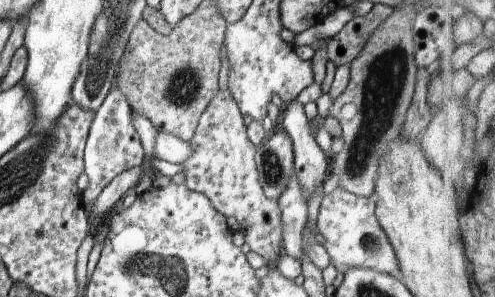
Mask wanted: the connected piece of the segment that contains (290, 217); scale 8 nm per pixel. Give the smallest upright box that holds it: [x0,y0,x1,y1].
[277,174,307,261]

